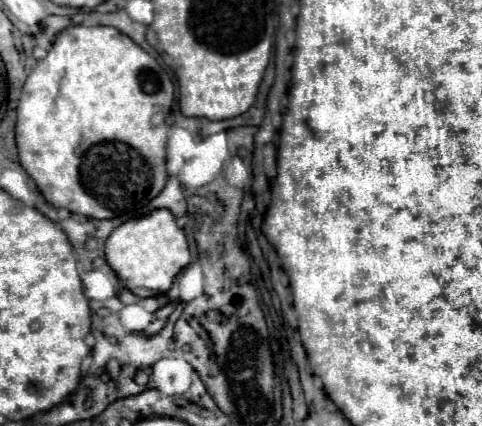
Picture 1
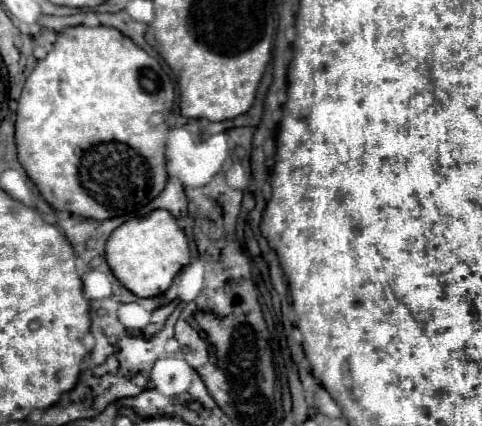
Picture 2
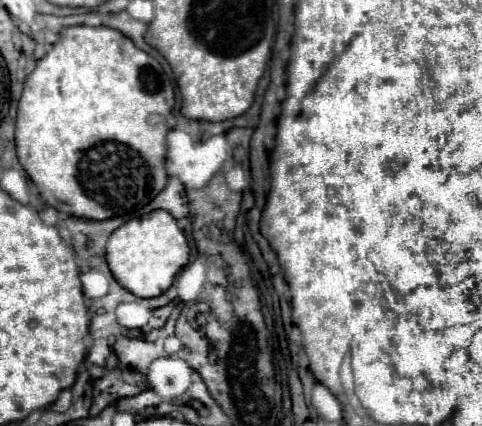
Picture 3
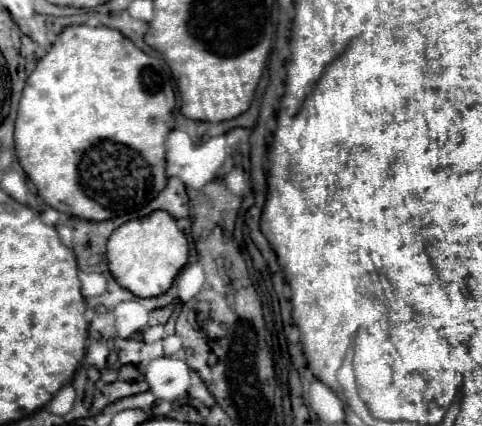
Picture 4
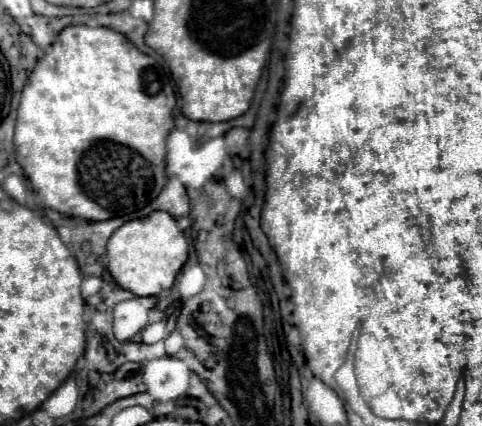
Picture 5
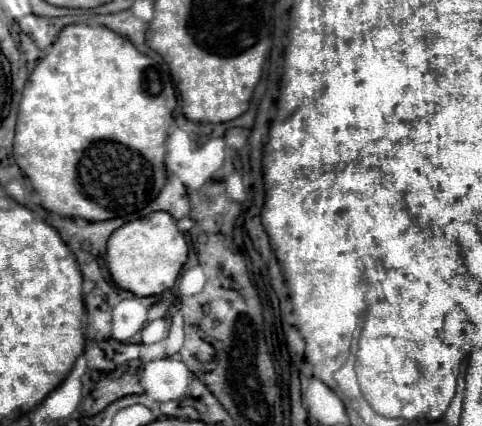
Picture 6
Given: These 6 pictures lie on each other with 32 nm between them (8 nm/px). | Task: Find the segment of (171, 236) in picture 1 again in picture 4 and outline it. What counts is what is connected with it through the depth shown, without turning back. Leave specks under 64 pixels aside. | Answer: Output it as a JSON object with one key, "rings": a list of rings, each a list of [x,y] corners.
{"rings":[[[156,210],[116,228],[106,244],[106,260],[114,280],[122,288],[138,298],[160,296],[172,286],[180,268],[188,262],[188,240],[168,212]]]}

